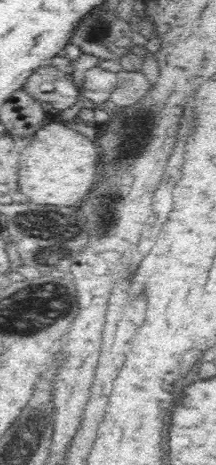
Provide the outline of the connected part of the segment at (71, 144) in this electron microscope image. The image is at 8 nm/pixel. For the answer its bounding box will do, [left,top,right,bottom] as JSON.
[18,122,101,207]

